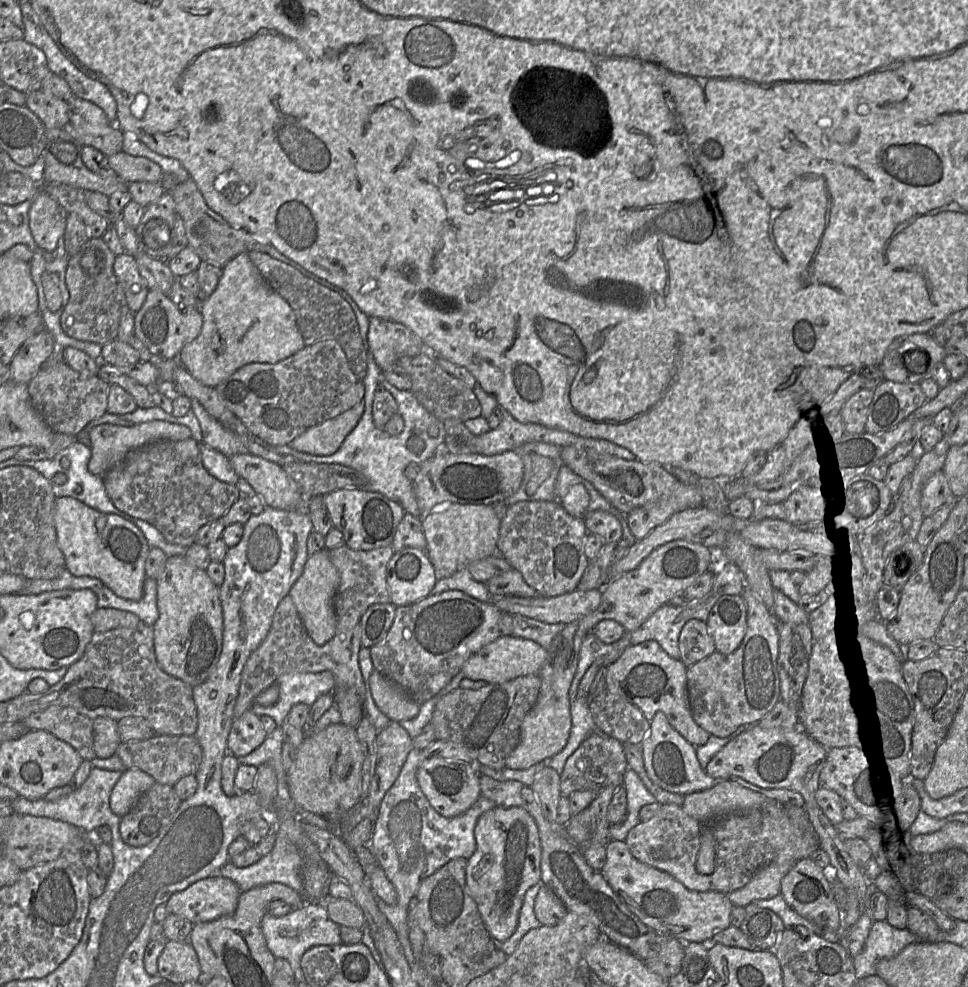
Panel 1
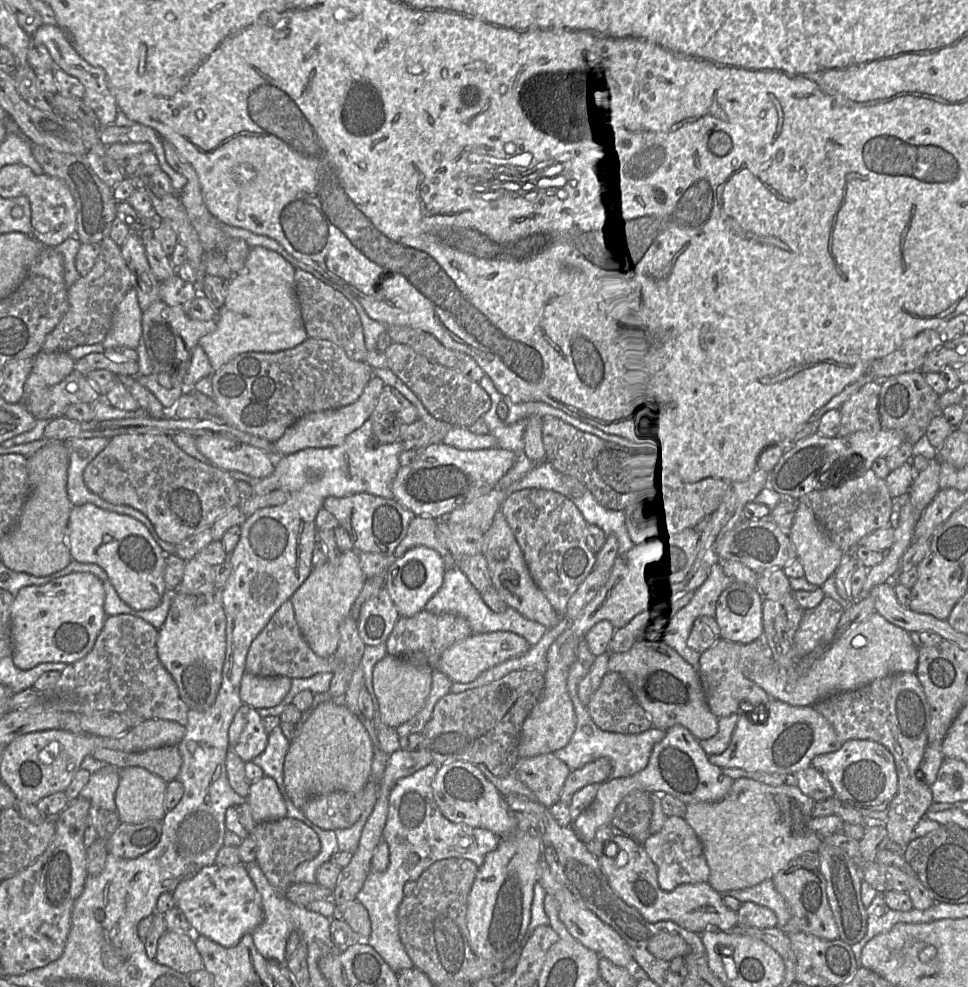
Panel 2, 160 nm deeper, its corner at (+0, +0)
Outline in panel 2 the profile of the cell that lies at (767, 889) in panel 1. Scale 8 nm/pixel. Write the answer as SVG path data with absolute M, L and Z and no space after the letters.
M749 778L735 779L728 794L715 802L688 804L684 819L700 839L709 866L708 883L719 893L745 889L766 879L772 879L788 863L805 852L818 851L823 842L840 847L849 857L859 856L859 842L842 832L825 838L819 837L810 827L814 800L804 795L798 786L769 786Z

